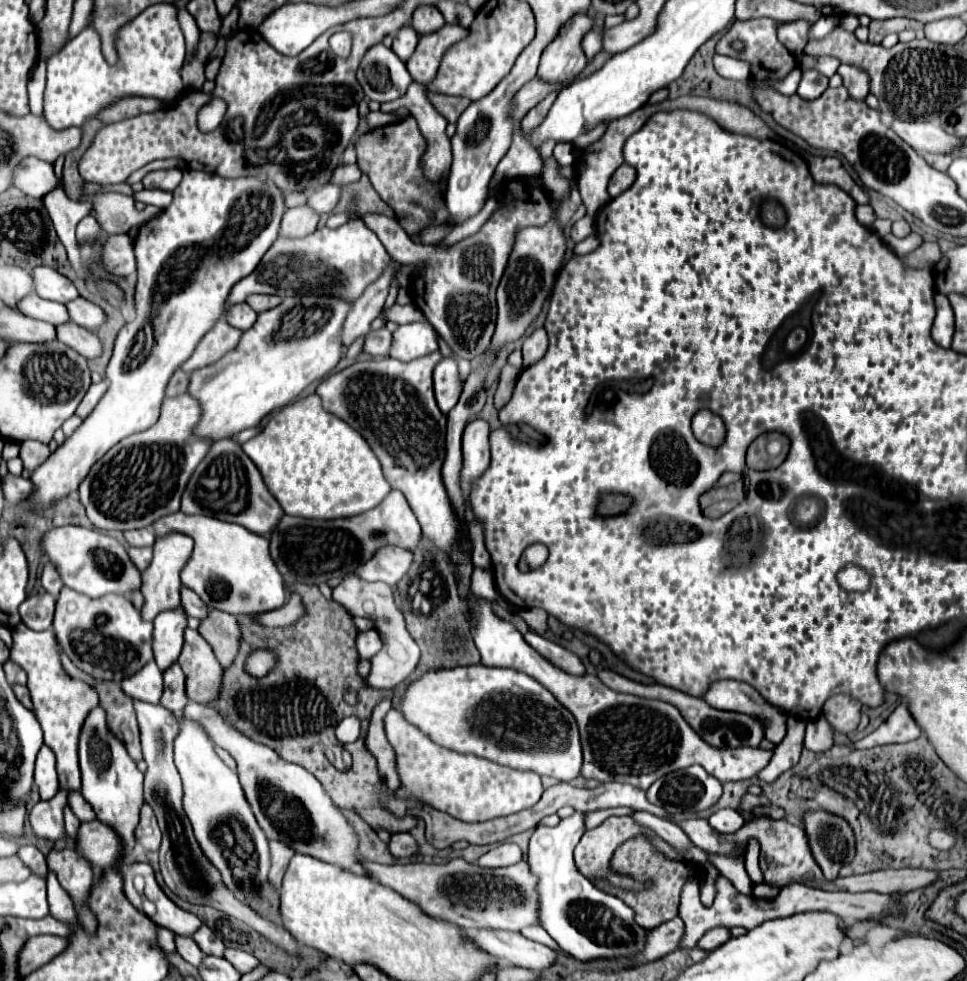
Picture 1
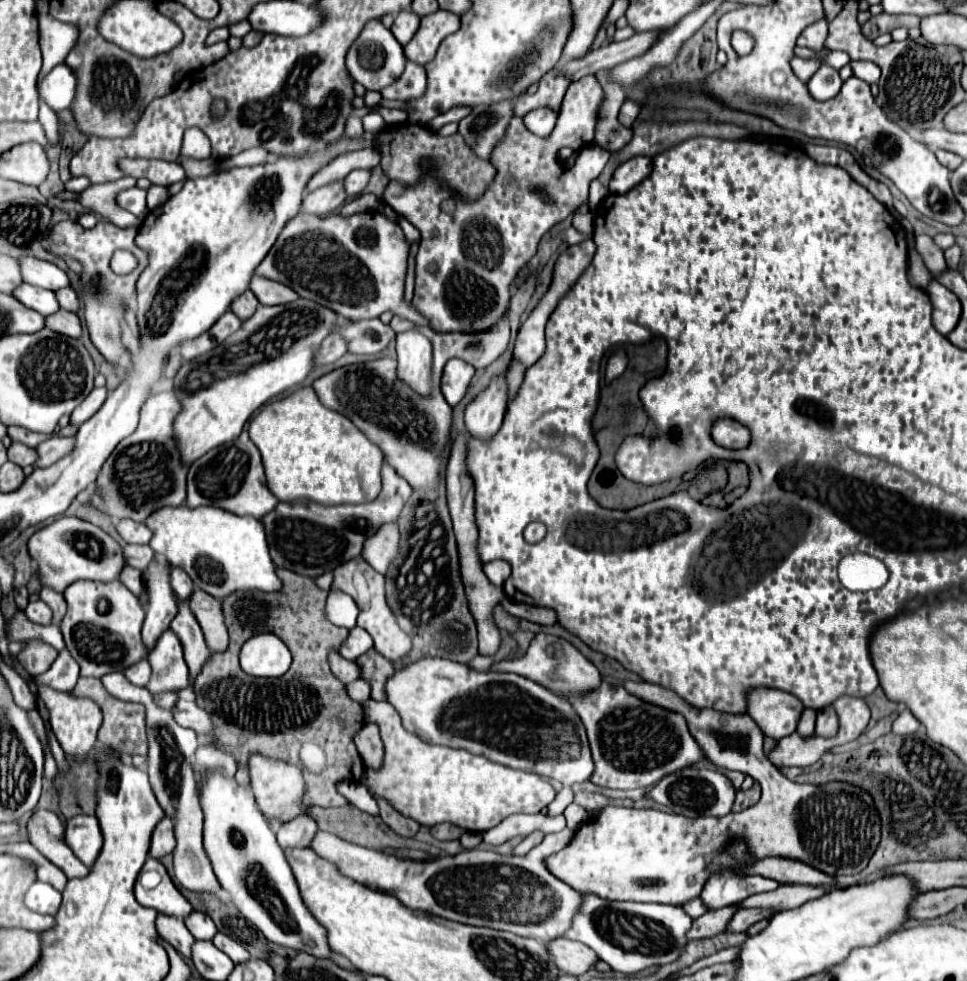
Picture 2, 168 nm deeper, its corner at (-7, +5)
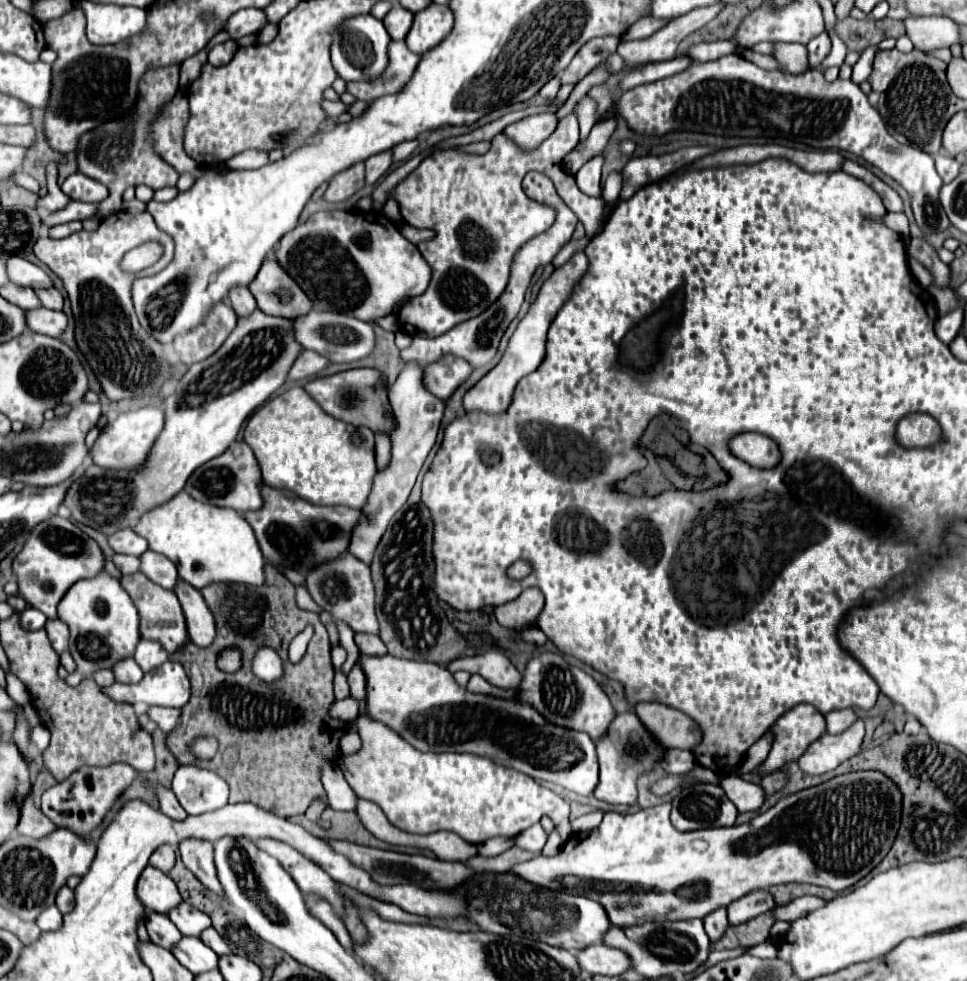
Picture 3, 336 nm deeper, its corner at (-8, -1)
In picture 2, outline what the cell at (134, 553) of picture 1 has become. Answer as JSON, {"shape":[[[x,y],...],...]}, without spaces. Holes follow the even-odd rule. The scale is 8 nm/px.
{"shape":[[[125,546],[123,556],[125,556],[127,566],[145,570],[149,566],[149,562],[155,558],[155,552],[151,550],[151,546]]]}

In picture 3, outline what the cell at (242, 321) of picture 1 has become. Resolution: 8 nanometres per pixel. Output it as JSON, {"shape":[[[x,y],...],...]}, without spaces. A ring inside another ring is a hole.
{"shape":[[[234,286],[228,292],[228,300],[236,312],[236,316],[248,316],[256,310],[256,300],[246,286]]]}

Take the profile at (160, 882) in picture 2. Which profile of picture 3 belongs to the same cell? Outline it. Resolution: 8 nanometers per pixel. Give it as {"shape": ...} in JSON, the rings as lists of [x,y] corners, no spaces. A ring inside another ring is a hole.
{"shape":[[[154,866],[144,868],[136,892],[146,908],[160,914],[168,914],[176,904],[182,902],[174,880],[168,874],[156,870]]]}

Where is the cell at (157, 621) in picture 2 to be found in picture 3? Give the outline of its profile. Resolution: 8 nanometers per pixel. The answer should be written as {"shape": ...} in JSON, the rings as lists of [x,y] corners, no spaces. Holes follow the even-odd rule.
{"shape":[[[140,640],[136,646],[134,660],[146,674],[146,672],[152,672],[154,668],[162,666],[168,660],[168,652],[164,652],[164,648],[160,648],[160,644],[156,644],[152,640]]]}

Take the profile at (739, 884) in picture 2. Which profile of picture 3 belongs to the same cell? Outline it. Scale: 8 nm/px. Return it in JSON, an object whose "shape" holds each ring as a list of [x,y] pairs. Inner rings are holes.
{"shape":[[[720,908],[720,910],[712,912],[712,916],[706,916],[706,918],[704,918],[704,928],[706,928],[710,940],[712,940],[712,942],[718,942],[718,940],[726,934],[726,928],[728,928],[726,908]]]}

